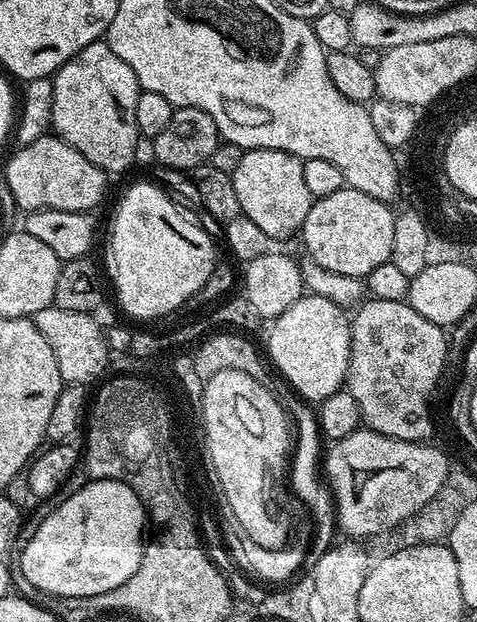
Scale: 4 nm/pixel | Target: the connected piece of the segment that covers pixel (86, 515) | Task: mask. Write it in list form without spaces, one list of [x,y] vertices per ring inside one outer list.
[[[120,480],[86,481],[83,484],[63,503],[53,504],[55,507],[39,521],[38,528],[31,533],[22,551],[21,578],[27,579],[38,589],[62,597],[97,597],[101,592],[122,585],[141,563],[144,546],[142,530],[146,527],[148,516],[141,498]]]

